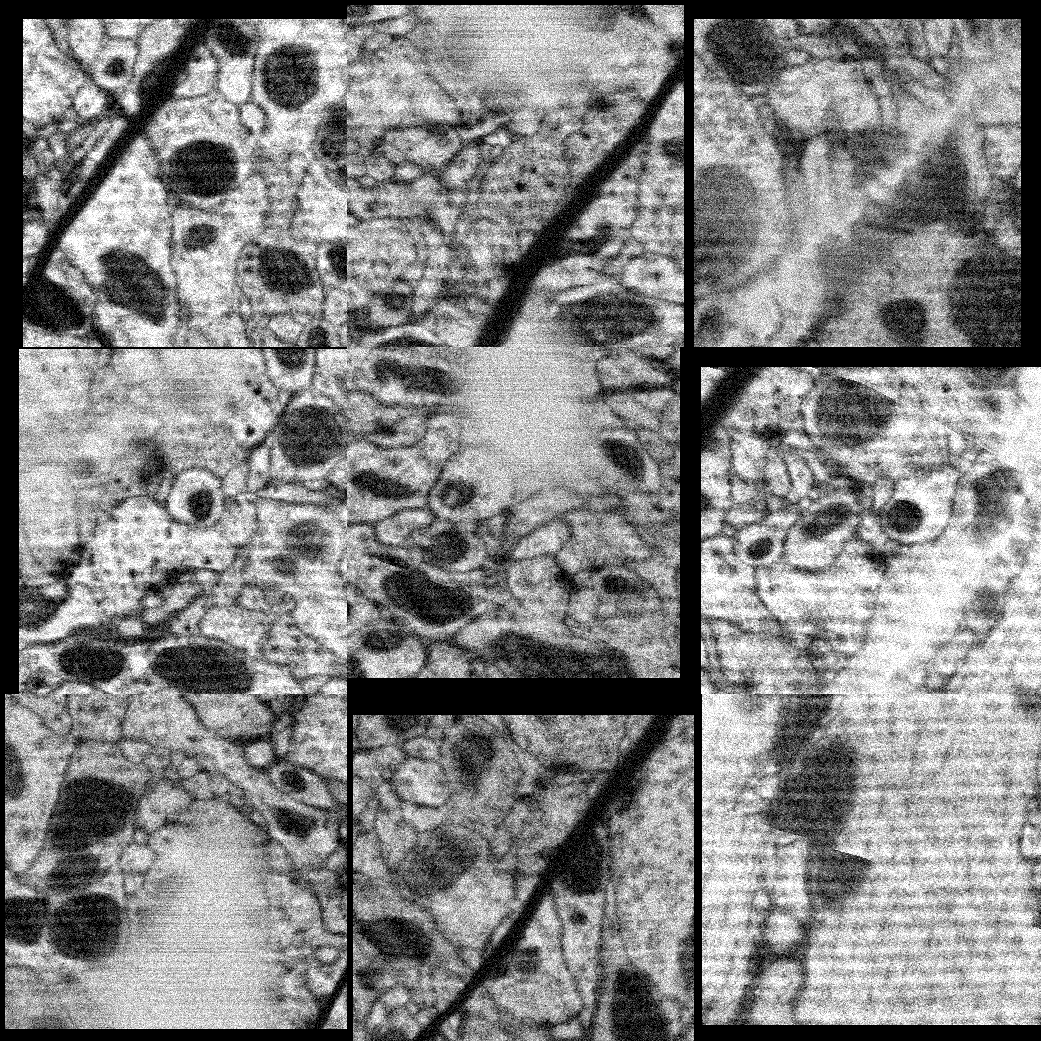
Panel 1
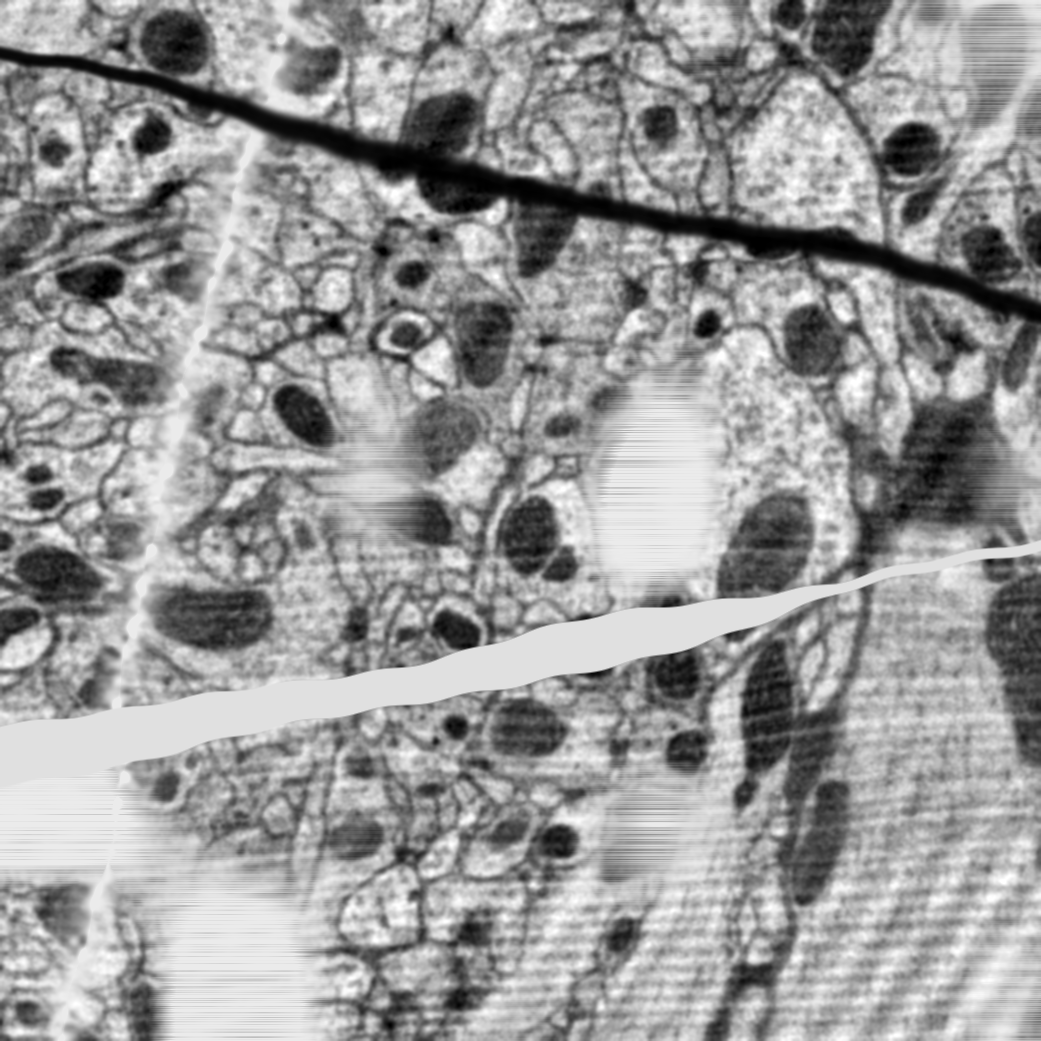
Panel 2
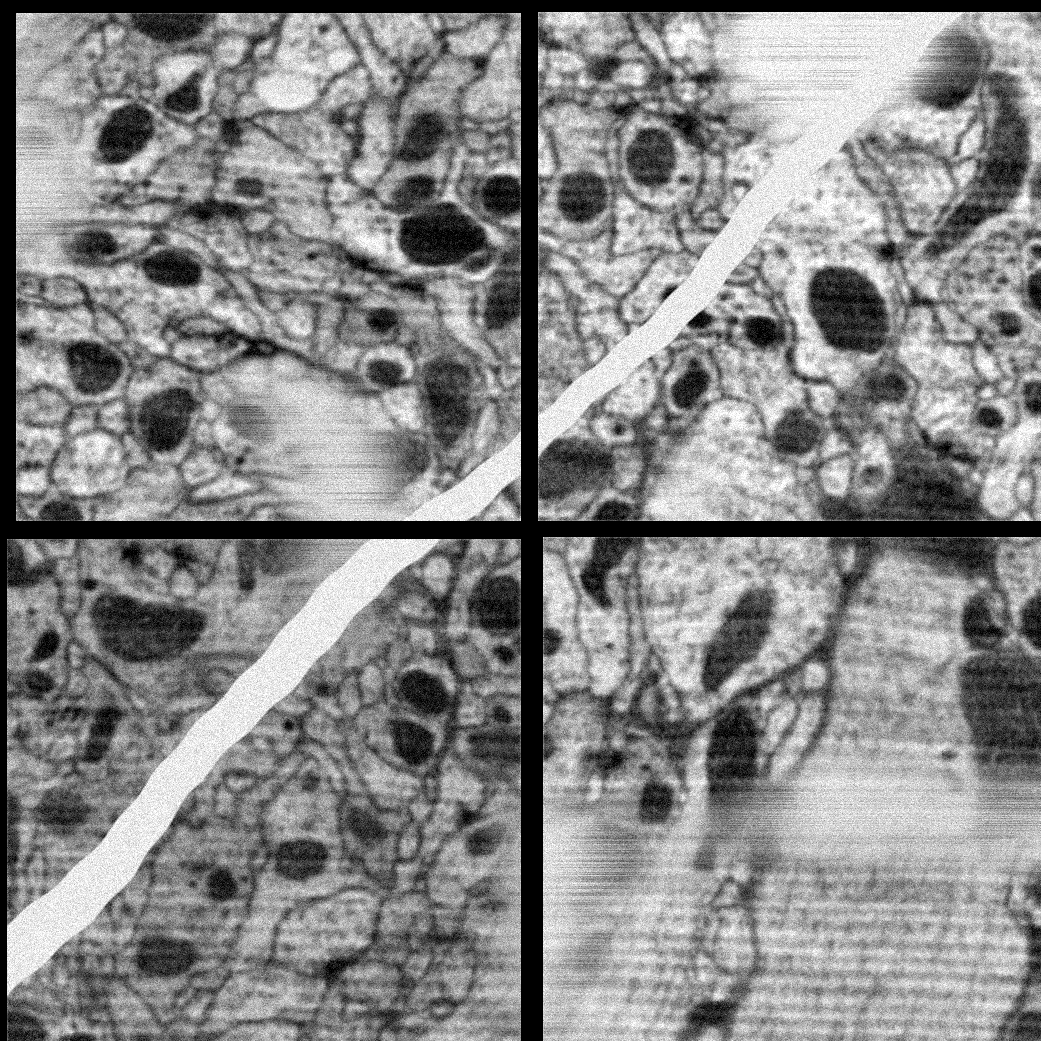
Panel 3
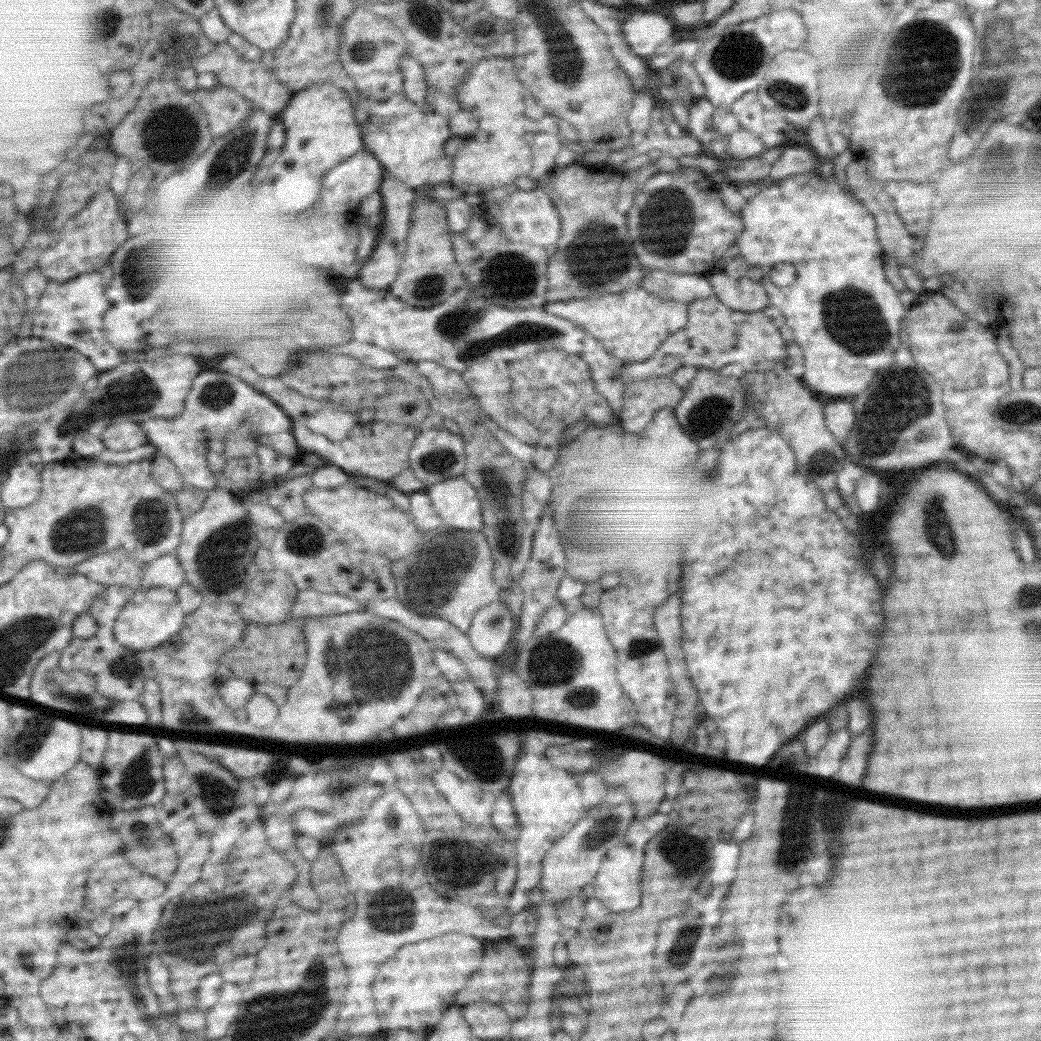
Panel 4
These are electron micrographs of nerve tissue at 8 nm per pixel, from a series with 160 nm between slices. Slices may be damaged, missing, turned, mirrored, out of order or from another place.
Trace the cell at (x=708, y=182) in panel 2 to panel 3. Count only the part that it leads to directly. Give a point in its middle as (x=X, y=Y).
(x=710, y=194)

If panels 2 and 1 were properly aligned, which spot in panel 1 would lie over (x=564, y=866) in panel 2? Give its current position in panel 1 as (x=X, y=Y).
(x=908, y=542)

